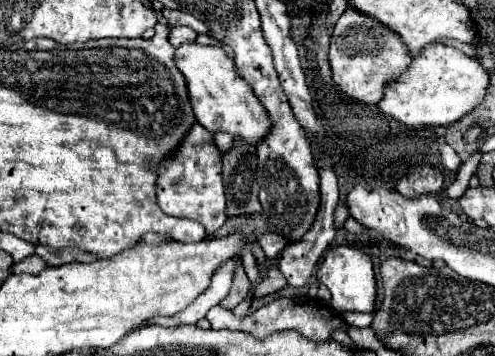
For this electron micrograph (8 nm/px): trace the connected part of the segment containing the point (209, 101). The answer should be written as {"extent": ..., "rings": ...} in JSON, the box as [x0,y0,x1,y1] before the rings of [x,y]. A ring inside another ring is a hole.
{"extent":[174,43,272,145],"rings":[[[186,43],[176,49],[174,59],[186,79],[194,115],[198,123],[204,125],[210,133],[230,133],[250,145],[258,145],[270,133],[272,121],[268,117],[268,111],[264,111],[264,105],[254,95],[252,87],[236,73],[234,63],[222,49]]]}

